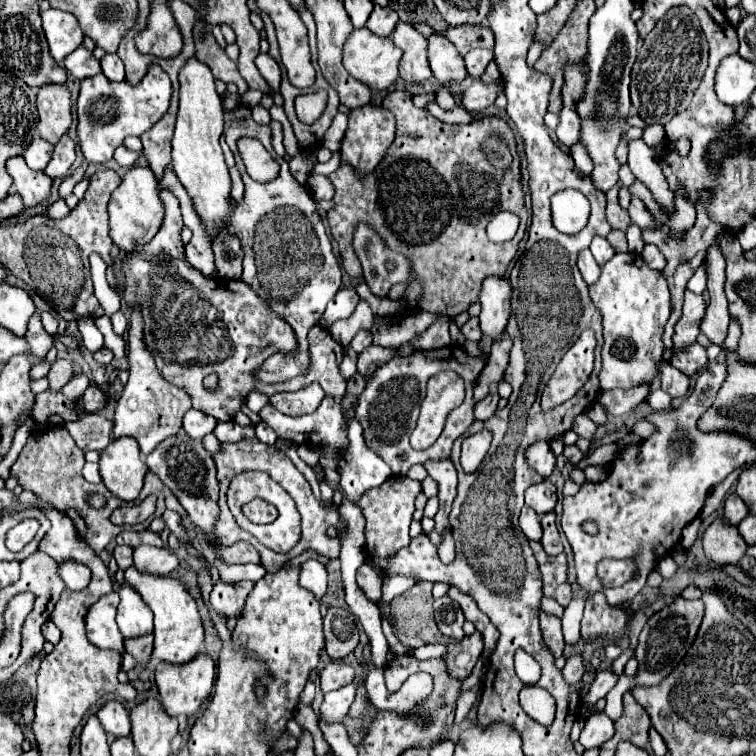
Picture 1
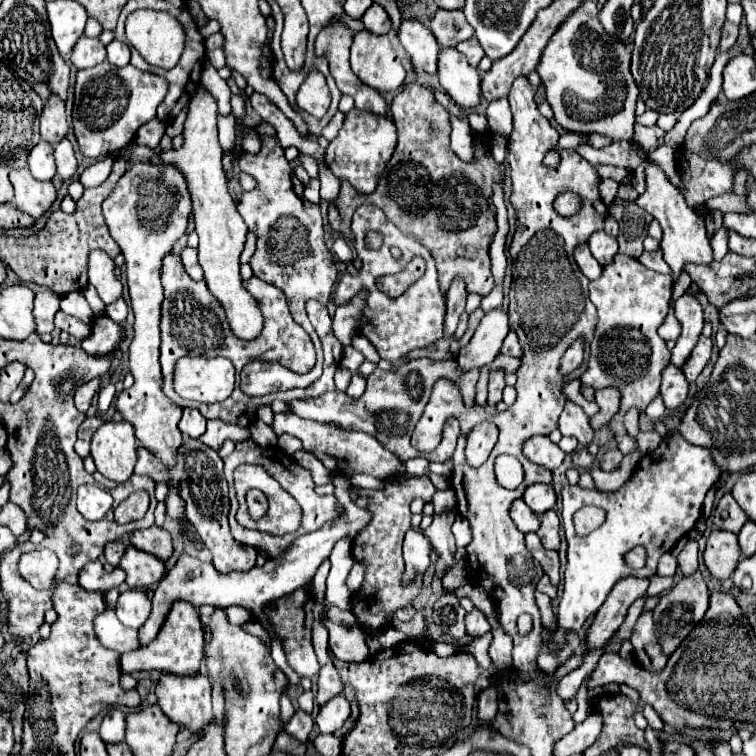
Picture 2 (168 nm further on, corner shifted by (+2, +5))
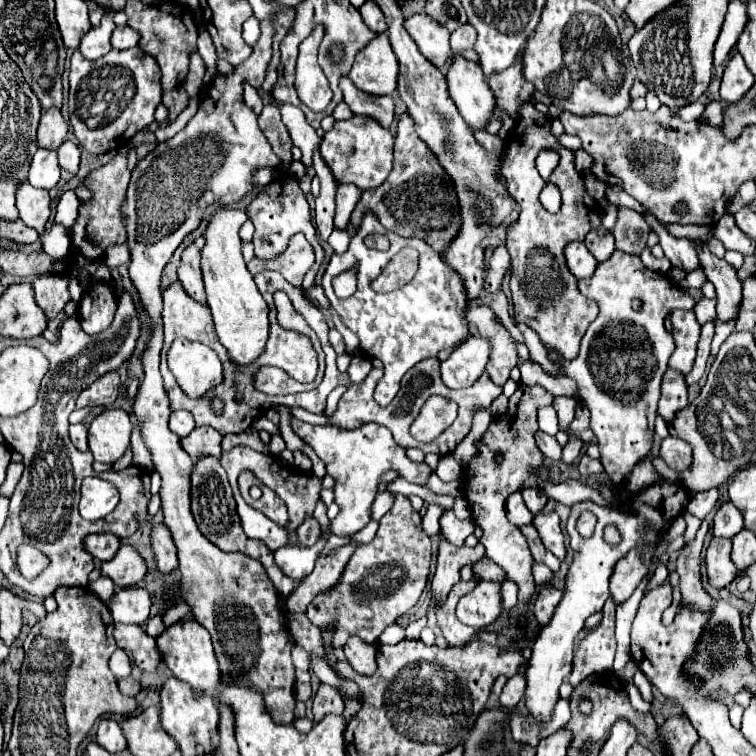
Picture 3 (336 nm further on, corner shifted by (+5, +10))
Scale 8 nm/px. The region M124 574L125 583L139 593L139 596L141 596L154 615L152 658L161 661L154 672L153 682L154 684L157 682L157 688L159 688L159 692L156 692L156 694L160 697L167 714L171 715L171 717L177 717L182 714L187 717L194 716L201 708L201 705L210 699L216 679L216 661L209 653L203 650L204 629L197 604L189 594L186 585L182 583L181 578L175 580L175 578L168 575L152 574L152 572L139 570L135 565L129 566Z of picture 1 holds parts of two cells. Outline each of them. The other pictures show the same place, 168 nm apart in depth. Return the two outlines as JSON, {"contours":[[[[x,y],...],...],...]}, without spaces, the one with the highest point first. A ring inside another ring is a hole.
{"contours":[[[[135,565],[129,566],[124,574],[125,583],[139,593],[154,615],[152,658],[169,664],[185,664],[201,653],[204,649],[202,619],[195,600],[181,578],[175,580],[168,575],[152,574],[139,570]]],[[[202,650],[195,658],[185,664],[169,664],[161,662],[154,672],[154,684],[157,682],[159,692],[156,692],[160,697],[161,703],[165,707],[167,714],[171,717],[186,715],[187,717],[194,716],[201,708],[201,705],[210,699],[214,689],[214,681],[216,679],[216,661]]]]}

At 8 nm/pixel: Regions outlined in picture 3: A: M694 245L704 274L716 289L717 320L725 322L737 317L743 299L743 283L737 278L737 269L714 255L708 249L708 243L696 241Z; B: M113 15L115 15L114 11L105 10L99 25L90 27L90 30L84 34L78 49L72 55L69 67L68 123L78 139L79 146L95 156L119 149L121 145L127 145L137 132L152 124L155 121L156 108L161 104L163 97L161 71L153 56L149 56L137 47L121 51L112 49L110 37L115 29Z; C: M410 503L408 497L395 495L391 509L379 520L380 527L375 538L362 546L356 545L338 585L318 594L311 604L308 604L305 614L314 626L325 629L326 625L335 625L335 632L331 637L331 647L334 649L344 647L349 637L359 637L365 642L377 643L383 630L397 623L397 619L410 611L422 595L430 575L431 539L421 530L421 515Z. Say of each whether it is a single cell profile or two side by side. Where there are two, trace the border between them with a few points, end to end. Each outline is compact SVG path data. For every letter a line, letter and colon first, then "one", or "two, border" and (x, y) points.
A: one
B: two, border (76, 49), (84, 57), (91, 60), (97, 59), (111, 49)
C: one

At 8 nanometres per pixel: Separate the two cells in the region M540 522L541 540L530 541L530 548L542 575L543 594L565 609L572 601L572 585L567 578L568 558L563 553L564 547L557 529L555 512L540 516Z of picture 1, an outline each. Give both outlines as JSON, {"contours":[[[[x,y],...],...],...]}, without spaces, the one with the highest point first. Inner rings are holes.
{"contours":[[[[547,512],[540,516],[542,527],[541,544],[545,553],[550,555],[559,555],[563,553],[564,547],[557,529],[555,512]]],[[[530,541],[533,555],[542,575],[544,597],[552,598],[562,608],[572,601],[572,585],[569,584],[569,564],[565,553],[550,555],[545,553],[541,541]]]]}

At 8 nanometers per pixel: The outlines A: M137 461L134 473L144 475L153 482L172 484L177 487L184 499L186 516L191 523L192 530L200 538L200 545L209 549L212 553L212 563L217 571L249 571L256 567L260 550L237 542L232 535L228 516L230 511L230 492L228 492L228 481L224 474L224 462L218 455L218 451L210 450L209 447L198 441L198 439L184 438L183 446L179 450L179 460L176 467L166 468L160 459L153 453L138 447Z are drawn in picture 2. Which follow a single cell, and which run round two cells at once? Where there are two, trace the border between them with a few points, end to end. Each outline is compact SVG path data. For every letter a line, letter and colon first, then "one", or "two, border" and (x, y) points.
A: one

